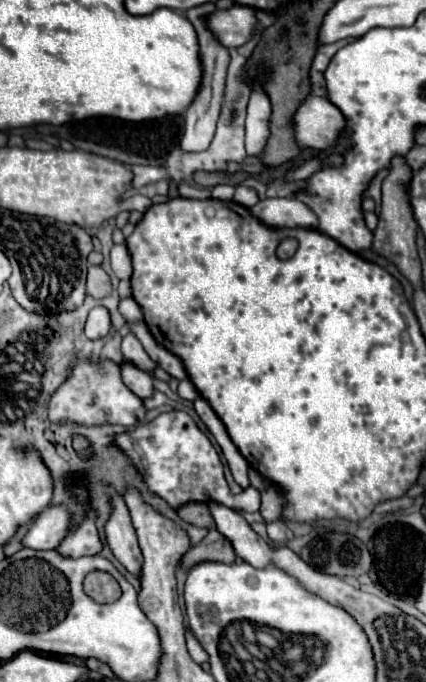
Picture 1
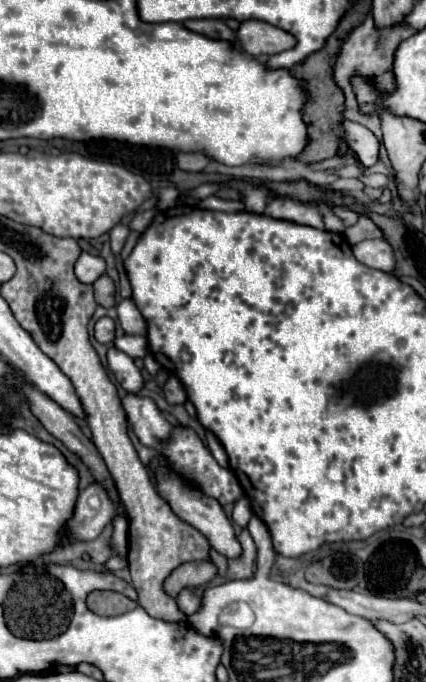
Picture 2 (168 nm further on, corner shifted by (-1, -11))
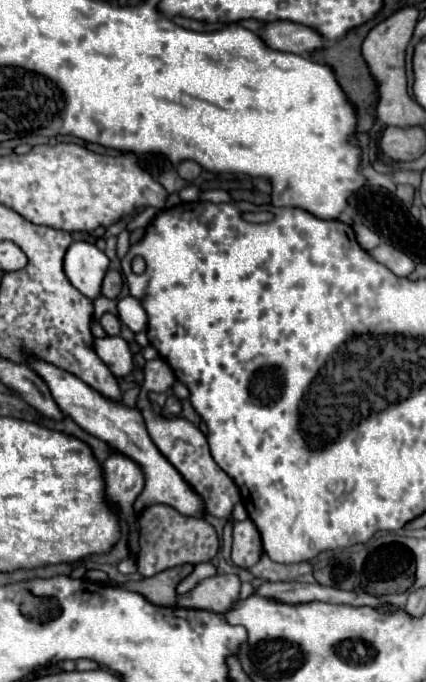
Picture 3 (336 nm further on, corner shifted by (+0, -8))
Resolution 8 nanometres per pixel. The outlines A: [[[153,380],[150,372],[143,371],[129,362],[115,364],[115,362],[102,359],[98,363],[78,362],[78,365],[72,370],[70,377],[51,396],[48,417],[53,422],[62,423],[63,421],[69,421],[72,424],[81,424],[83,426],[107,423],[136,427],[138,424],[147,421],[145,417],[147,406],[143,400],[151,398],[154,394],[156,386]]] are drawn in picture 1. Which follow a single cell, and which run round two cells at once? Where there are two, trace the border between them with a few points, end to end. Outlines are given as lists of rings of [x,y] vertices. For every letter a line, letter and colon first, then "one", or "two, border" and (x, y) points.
A: two, border (120, 364), (119, 370), (122, 382), (142, 400)

